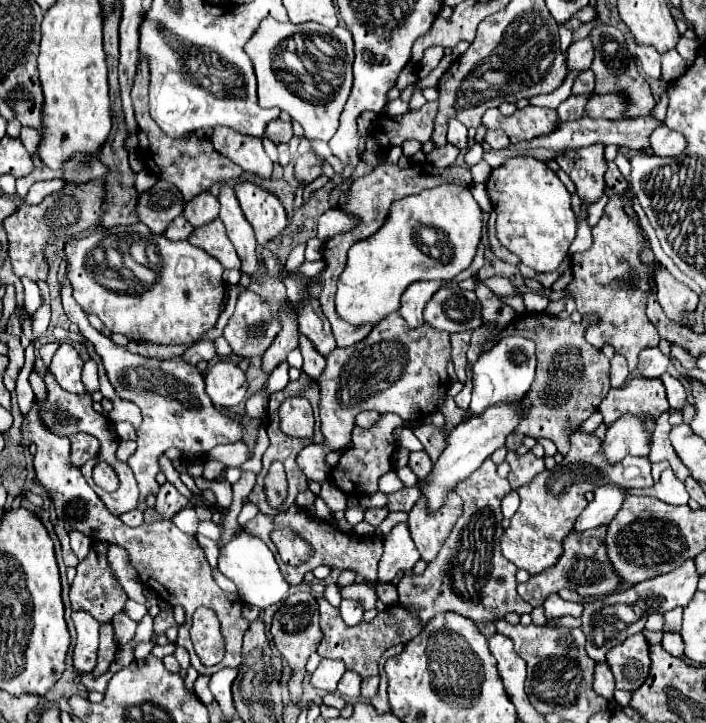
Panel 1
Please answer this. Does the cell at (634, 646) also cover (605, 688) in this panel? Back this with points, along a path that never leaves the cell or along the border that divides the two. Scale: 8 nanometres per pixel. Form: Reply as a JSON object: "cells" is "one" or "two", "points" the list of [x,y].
{"cells":"two","points":[[605,661],[610,665],[610,668],[614,673],[615,689]]}

